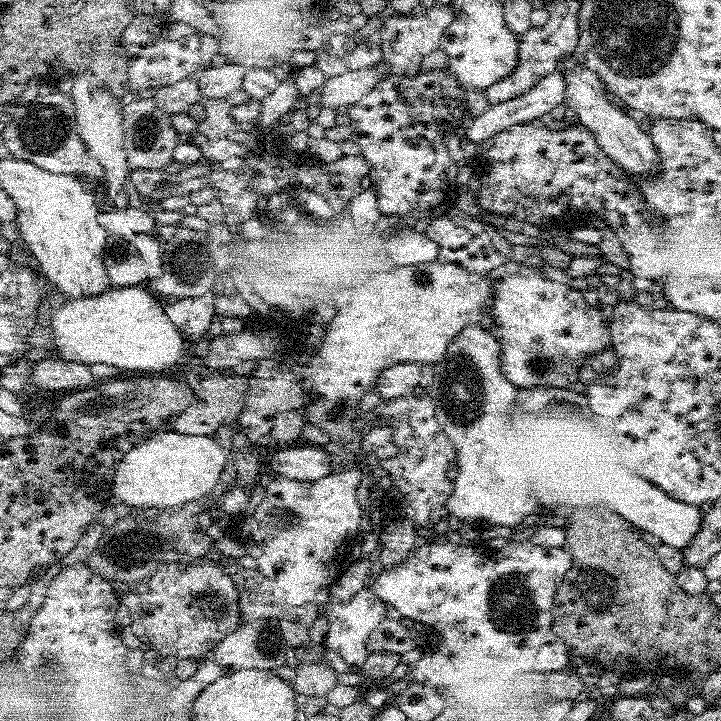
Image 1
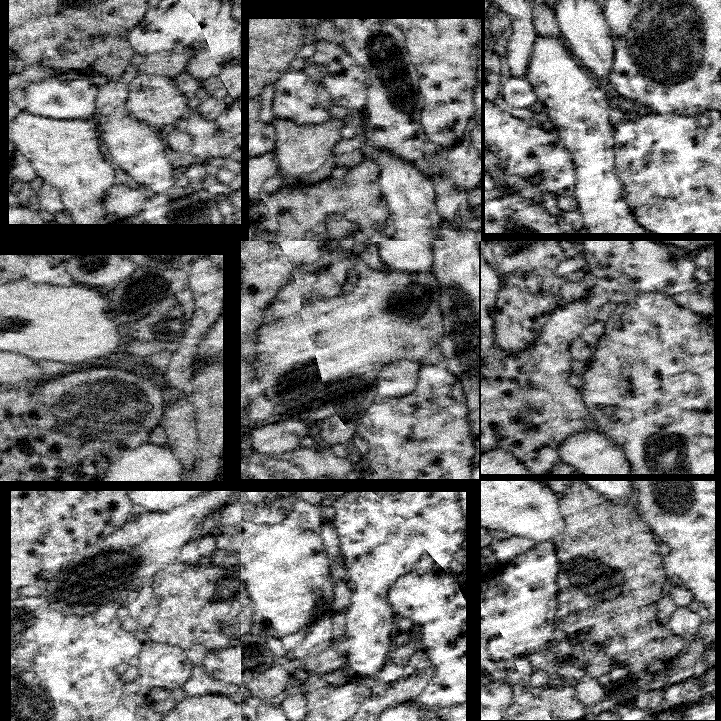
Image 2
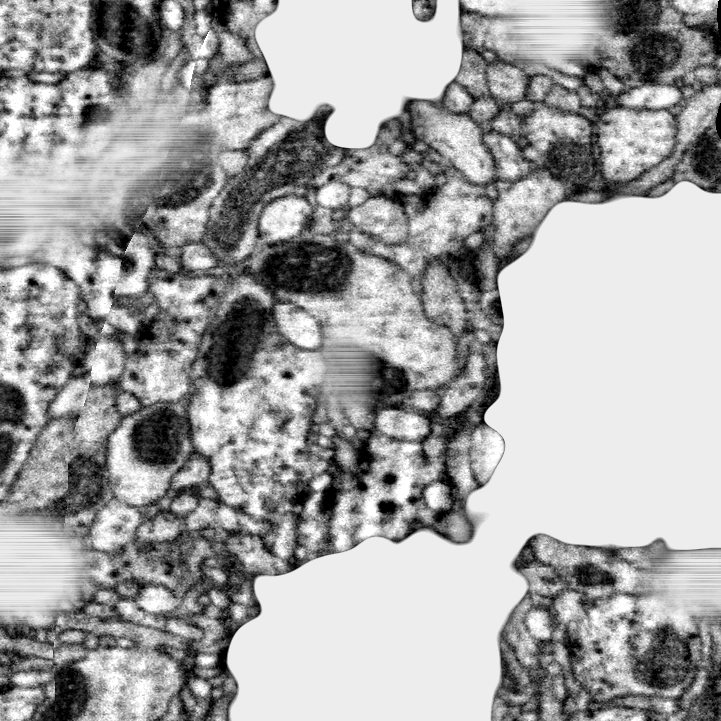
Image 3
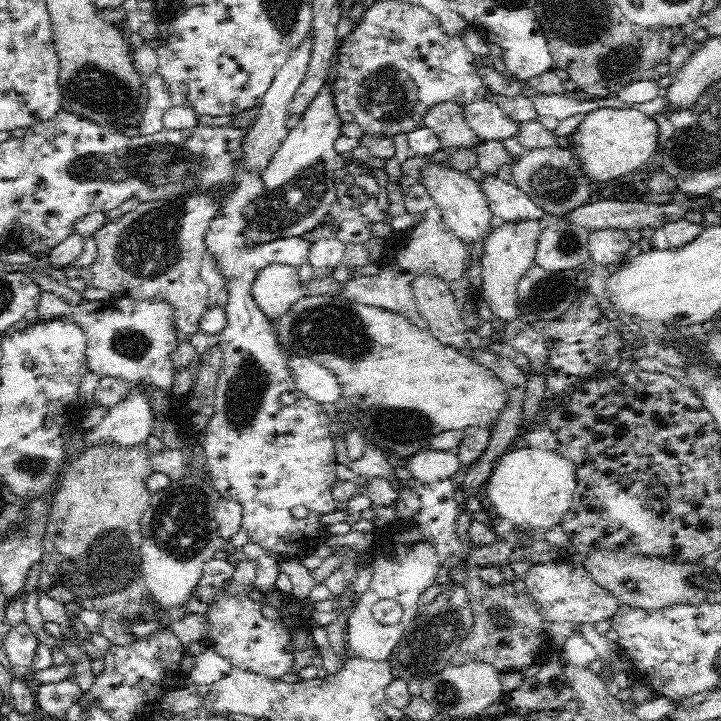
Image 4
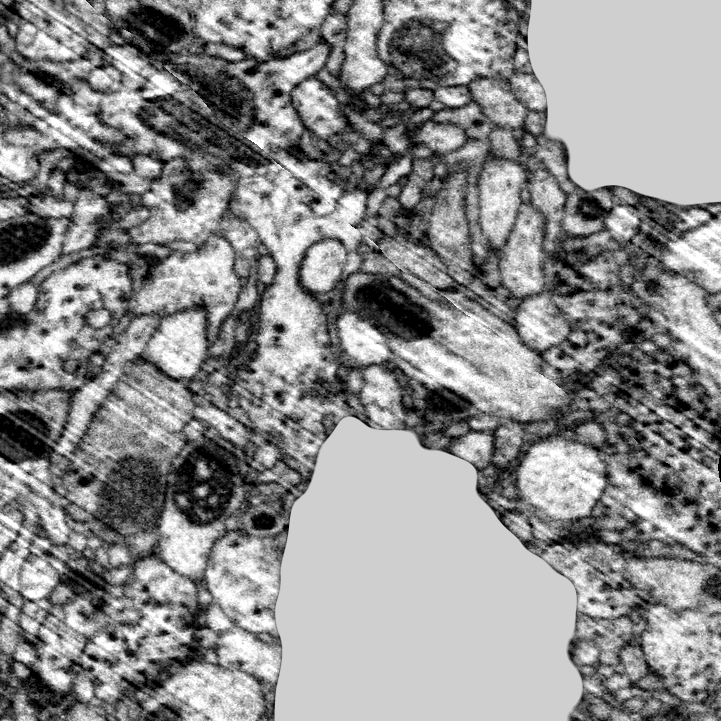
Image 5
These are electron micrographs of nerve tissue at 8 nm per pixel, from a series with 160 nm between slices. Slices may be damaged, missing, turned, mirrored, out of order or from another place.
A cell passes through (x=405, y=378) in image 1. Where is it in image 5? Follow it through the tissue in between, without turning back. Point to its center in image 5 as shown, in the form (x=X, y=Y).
(x=362, y=342)

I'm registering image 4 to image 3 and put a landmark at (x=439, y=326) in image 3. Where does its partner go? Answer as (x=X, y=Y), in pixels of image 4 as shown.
(x=443, y=362)

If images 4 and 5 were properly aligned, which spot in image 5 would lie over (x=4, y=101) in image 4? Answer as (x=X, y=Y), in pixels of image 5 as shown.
(x=70, y=40)

